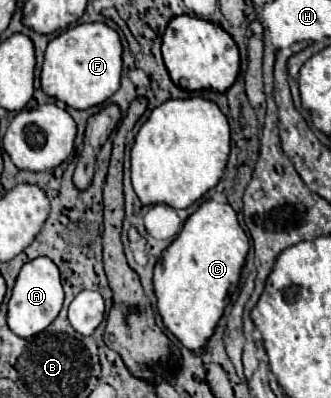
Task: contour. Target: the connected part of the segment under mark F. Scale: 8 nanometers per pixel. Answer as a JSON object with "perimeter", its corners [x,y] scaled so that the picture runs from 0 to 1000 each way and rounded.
{"perimeter":[[[311,55],[233,60],[148,106],[124,171],[124,226],[215,271],[263,276],[360,226],[366,166],[366,101],[341,70]]]}

